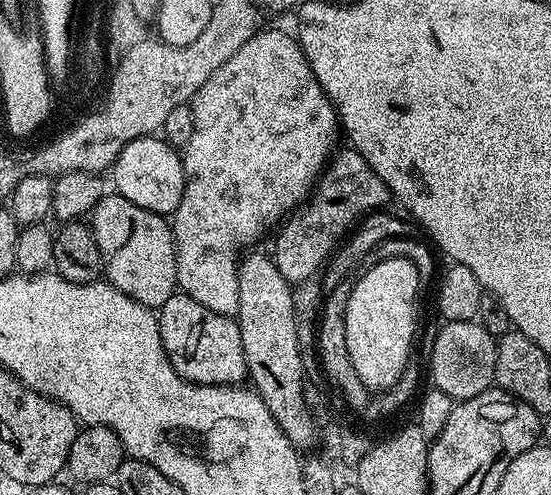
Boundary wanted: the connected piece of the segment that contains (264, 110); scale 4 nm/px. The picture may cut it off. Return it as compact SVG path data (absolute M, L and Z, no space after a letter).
M268 27L261 28L260 32L254 34L238 52L230 55L230 59L226 59L226 63L222 63L222 67L218 67L218 71L214 71L214 75L210 75L210 79L202 83L202 87L198 87L196 96L190 102L190 108L194 115L194 135L190 135L187 145L182 149L184 190L175 213L170 217L172 238L176 240L176 284L179 292L194 299L194 303L202 303L202 307L218 315L235 317L238 311L238 271L242 251L252 247L247 245L254 244L271 225L279 226L293 210L305 204L312 196L312 190L316 188L316 182L319 181L321 173L337 152L336 140L341 140L342 137L340 119L332 106L332 100L326 95L326 91L322 91L299 40L293 34L291 37L280 29L268 29Z

